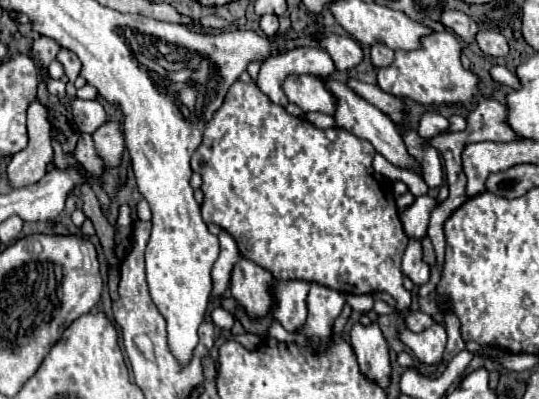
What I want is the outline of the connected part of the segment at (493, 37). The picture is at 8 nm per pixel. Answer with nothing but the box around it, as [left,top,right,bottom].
[476,31,508,57]

